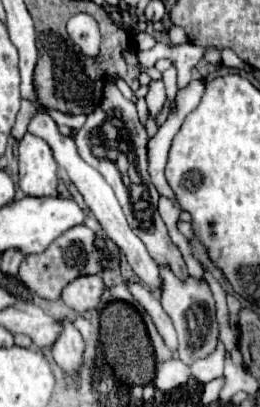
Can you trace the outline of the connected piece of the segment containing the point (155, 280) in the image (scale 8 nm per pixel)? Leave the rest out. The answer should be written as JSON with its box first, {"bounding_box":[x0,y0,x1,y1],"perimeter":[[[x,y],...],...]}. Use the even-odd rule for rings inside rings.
{"bounding_box":[29,112,161,294],"perimeter":[[[37,112],[37,114],[33,116],[33,120],[31,120],[31,124],[29,124],[29,132],[35,134],[35,136],[39,136],[39,138],[43,138],[43,140],[51,146],[57,164],[61,166],[61,170],[67,172],[69,180],[71,180],[71,182],[75,184],[75,188],[81,192],[81,196],[85,198],[85,202],[87,202],[87,206],[91,208],[93,216],[95,216],[95,218],[99,220],[99,224],[103,226],[105,236],[107,236],[109,240],[113,240],[113,242],[119,246],[119,250],[125,254],[129,266],[131,266],[133,272],[139,276],[139,280],[143,280],[155,294],[161,294],[161,272],[159,272],[159,264],[147,254],[147,248],[143,246],[143,242],[141,242],[141,240],[137,238],[137,234],[129,228],[129,224],[127,224],[127,220],[123,218],[123,210],[121,210],[121,206],[119,206],[119,202],[117,202],[117,198],[115,198],[111,186],[103,180],[103,176],[101,176],[95,168],[91,168],[91,166],[77,154],[77,148],[75,148],[73,138],[65,138],[65,136],[57,130],[55,120],[53,120],[49,114],[45,114],[45,112]]]}

